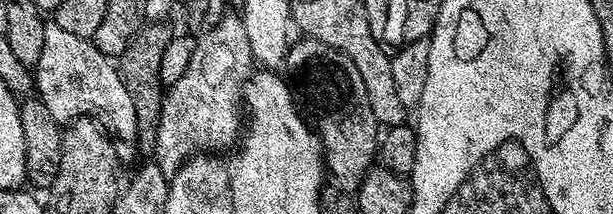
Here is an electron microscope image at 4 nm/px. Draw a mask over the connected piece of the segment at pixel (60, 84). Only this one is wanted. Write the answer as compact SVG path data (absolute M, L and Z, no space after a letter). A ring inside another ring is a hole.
M54 21L48 22L44 26L44 31L45 43L41 45L41 57L33 68L34 94L43 102L45 109L49 109L53 121L57 121L60 125L66 125L72 123L74 119L84 117L92 119L109 137L120 164L127 165L133 162L135 155L140 154L137 113L133 113L133 101L129 98L125 85L121 85L118 66L108 56L100 53L91 39L82 39L76 34L70 34Z

